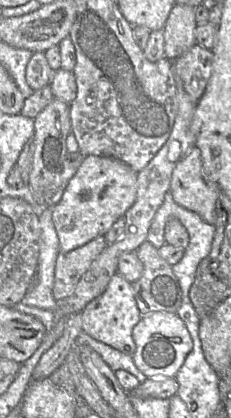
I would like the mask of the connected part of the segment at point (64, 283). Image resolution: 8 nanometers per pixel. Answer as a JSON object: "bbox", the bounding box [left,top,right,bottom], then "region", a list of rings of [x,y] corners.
{"bbox":[52,236,107,302],"region":[[[104,236],[69,252],[59,252],[54,273],[52,294],[58,302],[70,296],[83,274],[107,247]]]}

